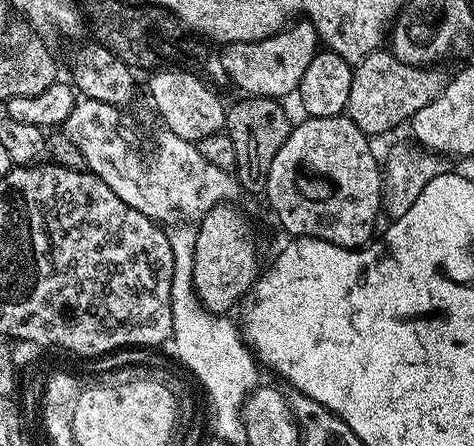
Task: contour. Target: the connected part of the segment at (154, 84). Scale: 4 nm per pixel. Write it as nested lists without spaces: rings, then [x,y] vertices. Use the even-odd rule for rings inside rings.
[[[159,68],[148,80],[151,102],[163,117],[162,125],[172,130],[181,140],[198,143],[205,136],[220,133],[225,126],[225,102],[222,102],[201,79],[187,68]]]

